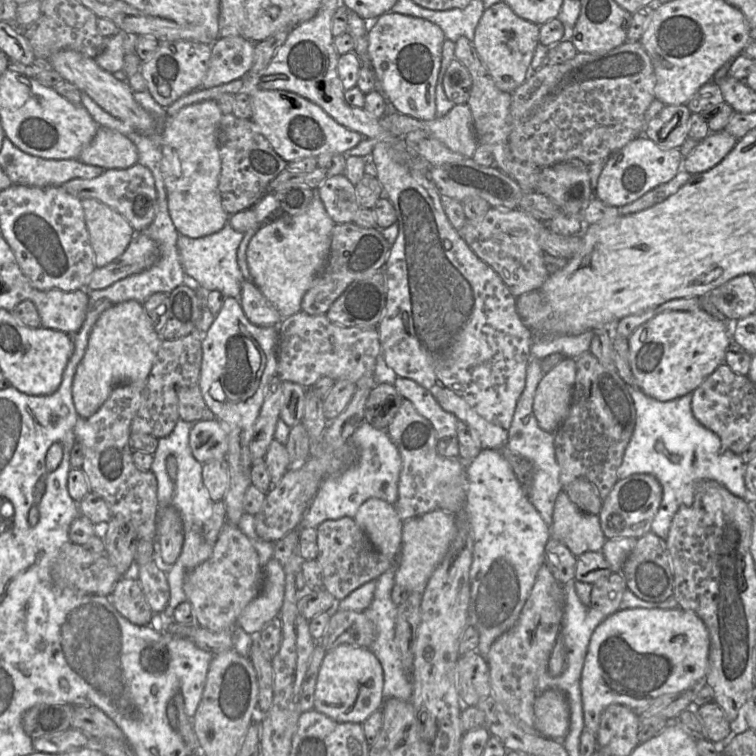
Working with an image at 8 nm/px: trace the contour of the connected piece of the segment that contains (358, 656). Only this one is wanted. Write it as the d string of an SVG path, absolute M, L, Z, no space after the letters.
M339 645L328 651L321 663L315 693L314 708L336 722L363 724L384 703L383 668L369 648Z

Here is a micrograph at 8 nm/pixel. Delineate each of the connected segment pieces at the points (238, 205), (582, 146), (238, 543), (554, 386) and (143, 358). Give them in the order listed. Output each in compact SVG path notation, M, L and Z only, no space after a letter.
M233 113L222 114L217 140L221 159L219 192L225 211L232 215L252 208L264 195L267 185L287 168L287 162L274 151L252 120L238 118Z
M640 41L624 44L604 53L578 52L561 64L545 63L533 71L512 93L509 148L519 162L537 167L579 159L585 164L607 160L633 138L644 134L644 113L655 99L652 61Z
M226 521L211 557L187 574L183 590L196 616L196 624L212 632L230 630L244 608L261 592L264 572L250 539Z
M565 357L540 380L533 412L541 429L555 433L565 420L571 404L576 377L576 359Z
M128 300L105 310L91 330L85 355L74 375L72 398L78 416L89 418L95 414L117 385L145 387L162 341L143 303Z

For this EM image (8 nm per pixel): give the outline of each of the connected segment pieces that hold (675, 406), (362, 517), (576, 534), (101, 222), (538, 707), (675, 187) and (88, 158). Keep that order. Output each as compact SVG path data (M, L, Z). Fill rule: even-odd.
M629 386L629 391L635 405L636 423L618 468L618 480L632 474L651 474L657 478L662 486L662 500L651 525L651 531L654 534L663 540L667 539L674 515L682 506L690 506L693 503L696 483L701 480L717 481L735 496L746 498L744 481L746 464L740 455L724 448L719 436L702 426L694 417L691 405L692 393L670 401L658 401L646 395L637 386Z
M370 498L359 507L354 520L382 555L389 559L398 557L404 521L394 505Z
M563 490L555 501L551 533L577 558L586 552L601 551L607 539L601 529L599 516L580 511Z
M84 199L81 204L94 264L104 267L124 253L136 231L120 213L96 199Z
M549 689L538 695L534 703L534 729L541 735L562 741L570 725L570 710L565 695Z
M681 168L677 175L668 181L667 183L661 184L654 189L648 191L639 199L624 205L617 207L620 215L629 215L645 209L648 209L655 204L658 204L669 196L676 193L691 177L691 174Z
M98 127L92 141L78 156L83 164L109 169L127 169L138 163L134 143L118 131Z

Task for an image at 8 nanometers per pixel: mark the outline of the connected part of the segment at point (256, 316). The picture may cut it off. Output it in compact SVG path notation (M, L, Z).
M250 280L241 284L240 303L249 321L260 327L278 327L283 318Z

